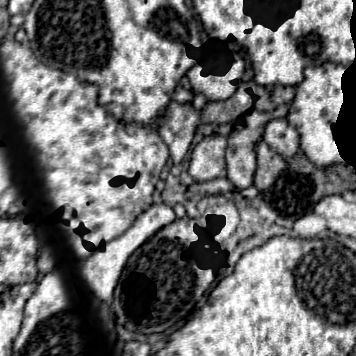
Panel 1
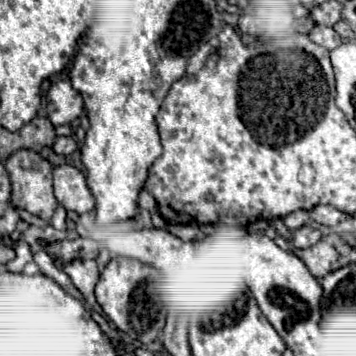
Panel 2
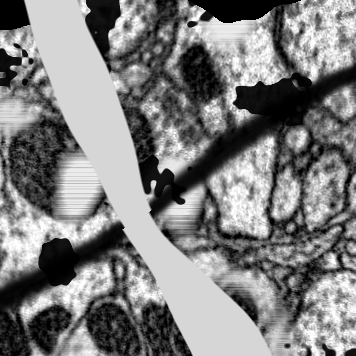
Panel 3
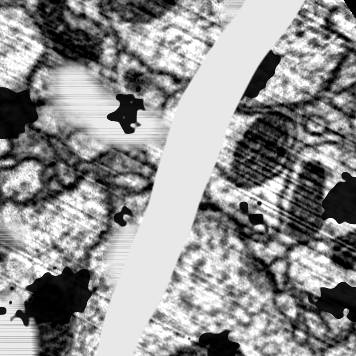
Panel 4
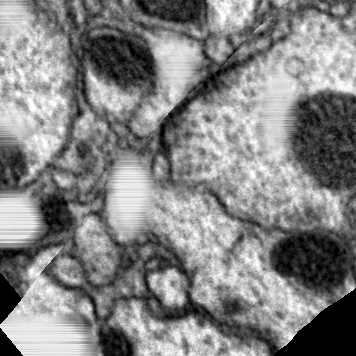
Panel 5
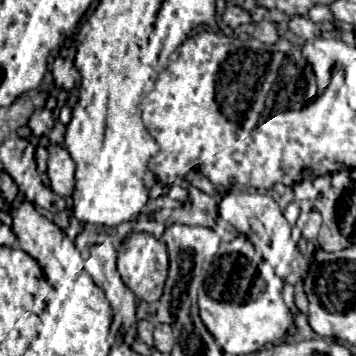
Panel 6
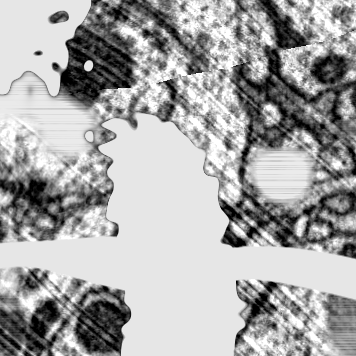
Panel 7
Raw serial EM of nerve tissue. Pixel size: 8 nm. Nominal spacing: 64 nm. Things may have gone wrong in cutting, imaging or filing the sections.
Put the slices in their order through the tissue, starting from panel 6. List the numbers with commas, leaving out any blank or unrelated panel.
6, 7, 3, 2, 5, 4, 1

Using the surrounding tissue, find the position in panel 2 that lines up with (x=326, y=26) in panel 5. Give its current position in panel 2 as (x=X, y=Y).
(x=355, y=186)

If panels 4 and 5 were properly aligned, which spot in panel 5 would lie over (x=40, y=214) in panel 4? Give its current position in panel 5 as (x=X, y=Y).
(x=200, y=266)

